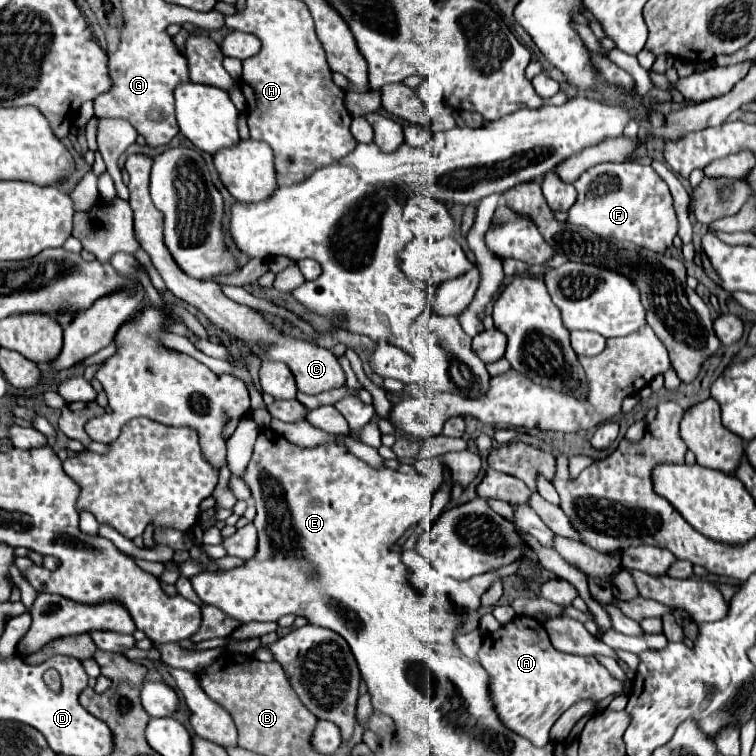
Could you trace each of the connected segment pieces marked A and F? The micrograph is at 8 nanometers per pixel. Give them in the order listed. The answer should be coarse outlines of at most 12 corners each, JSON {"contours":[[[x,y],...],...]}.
{"contours":[[[535,618],[485,636],[501,722],[549,744],[581,700],[623,694],[593,656],[559,652]],[[605,162],[575,182],[567,222],[665,252],[677,214],[665,180]]]}

